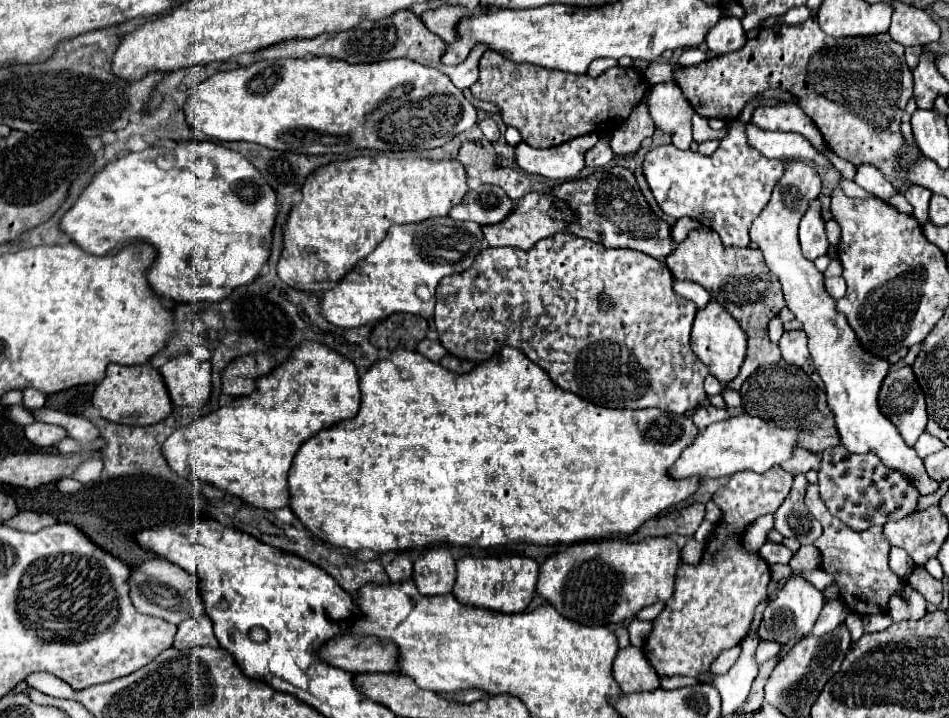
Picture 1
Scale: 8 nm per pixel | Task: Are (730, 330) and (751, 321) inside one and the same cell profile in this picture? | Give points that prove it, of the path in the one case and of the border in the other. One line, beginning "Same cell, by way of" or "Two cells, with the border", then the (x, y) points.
Two cells, with the border (713, 300), (716, 300), (718, 304), (721, 304), (721, 307), (724, 307), (732, 316), (735, 316), (748, 335), (746, 359), (736, 379), (727, 386)

